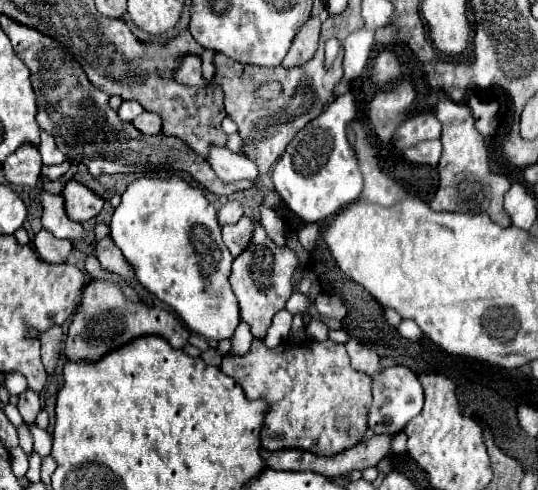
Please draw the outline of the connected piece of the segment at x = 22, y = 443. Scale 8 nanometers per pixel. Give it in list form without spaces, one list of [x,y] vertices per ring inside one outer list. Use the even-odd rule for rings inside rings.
[[[21,426],[17,428],[17,431],[18,431],[18,438],[19,438],[19,446],[25,451],[25,453],[29,457],[33,450],[32,435],[26,426]]]

